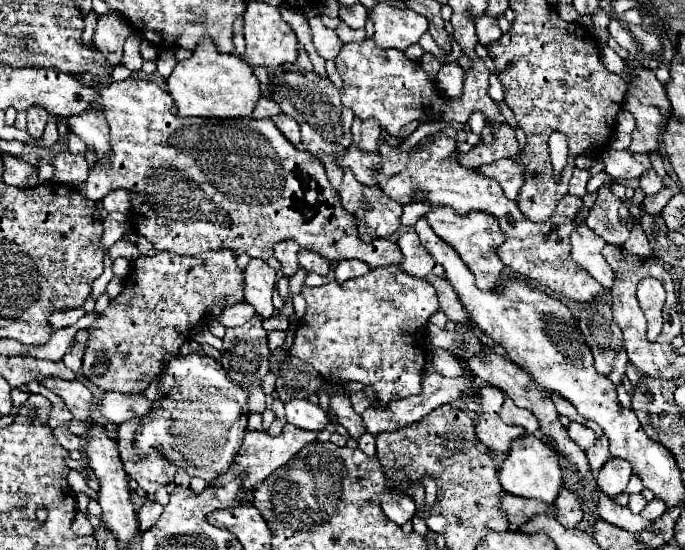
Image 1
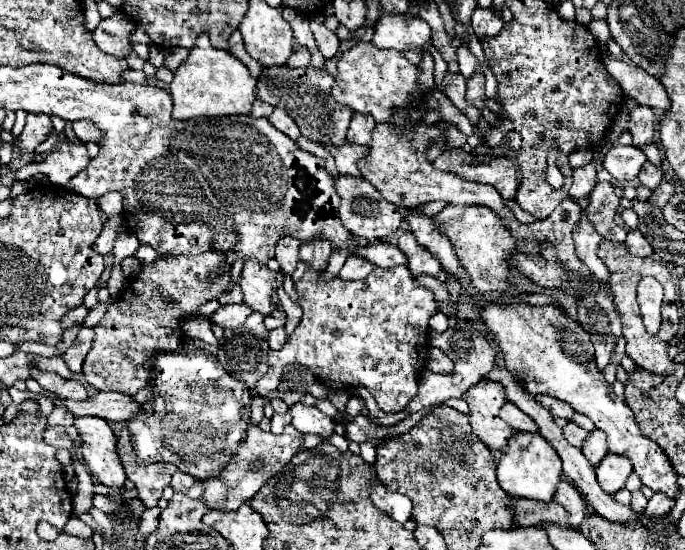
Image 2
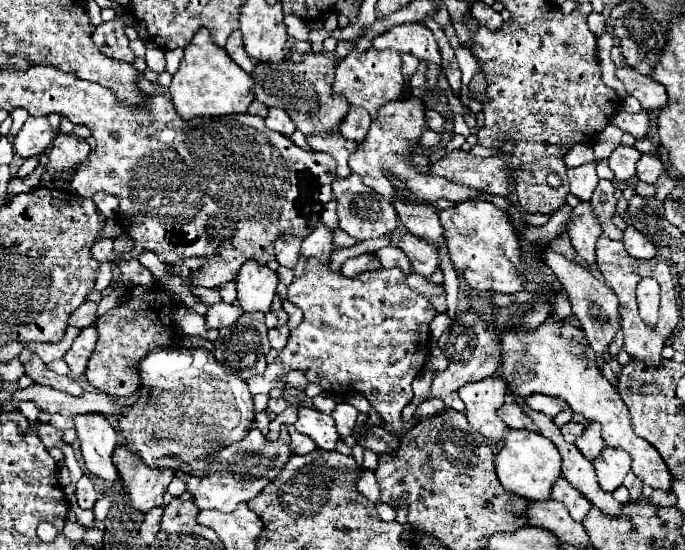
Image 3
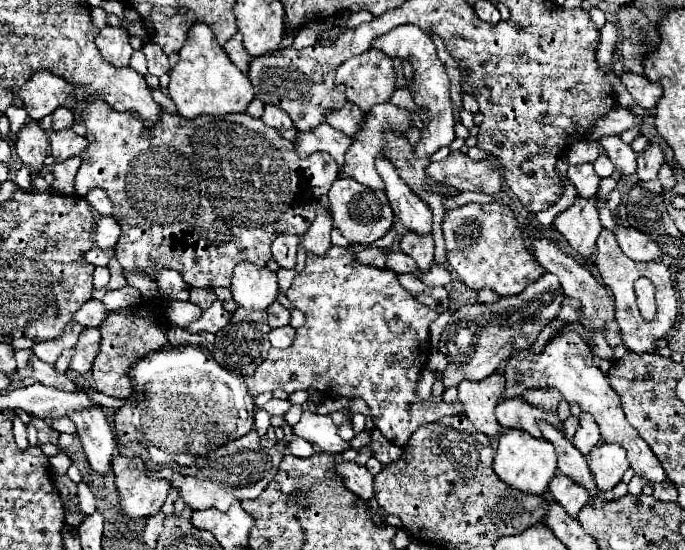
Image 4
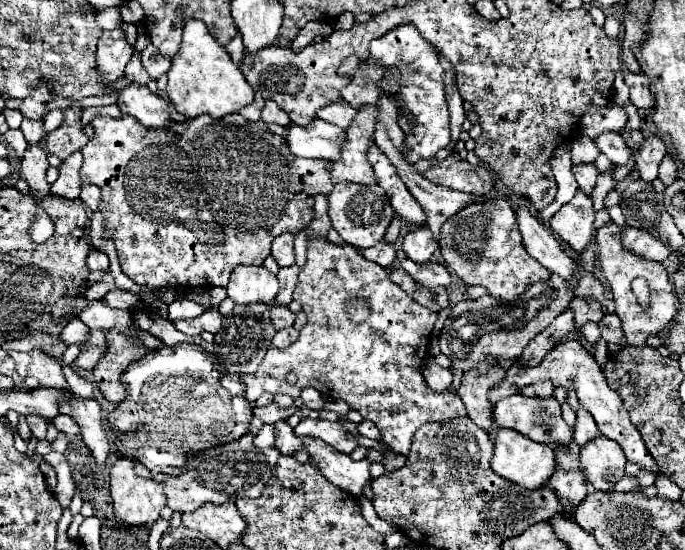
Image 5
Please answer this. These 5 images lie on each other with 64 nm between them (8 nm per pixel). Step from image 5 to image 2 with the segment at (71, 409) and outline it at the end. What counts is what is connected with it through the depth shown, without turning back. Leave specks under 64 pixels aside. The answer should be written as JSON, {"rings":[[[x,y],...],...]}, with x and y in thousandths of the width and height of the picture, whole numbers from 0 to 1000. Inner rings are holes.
{"rings":[[[117,756],[108,764],[108,775],[114,778],[117,785],[117,811],[120,811],[120,833],[126,836],[128,844],[128,855],[131,862],[152,884],[158,884],[164,895],[158,898],[166,927],[161,931],[164,945],[169,953],[184,953],[190,949],[187,942],[187,931],[184,931],[184,913],[181,913],[181,876],[184,876],[184,858],[172,836],[172,822],[169,822],[169,793],[164,785],[164,778],[158,775],[158,767],[152,760],[143,760],[143,756]]]}

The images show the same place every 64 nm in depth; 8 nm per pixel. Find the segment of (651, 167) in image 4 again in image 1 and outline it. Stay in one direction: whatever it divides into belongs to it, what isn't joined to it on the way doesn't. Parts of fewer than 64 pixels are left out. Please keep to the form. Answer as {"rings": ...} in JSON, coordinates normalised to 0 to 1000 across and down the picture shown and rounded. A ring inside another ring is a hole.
{"rings":[[[946,309],[937,324],[934,324],[934,342],[943,356],[952,356],[958,353],[964,342],[966,342],[966,327],[958,320],[955,309]]]}

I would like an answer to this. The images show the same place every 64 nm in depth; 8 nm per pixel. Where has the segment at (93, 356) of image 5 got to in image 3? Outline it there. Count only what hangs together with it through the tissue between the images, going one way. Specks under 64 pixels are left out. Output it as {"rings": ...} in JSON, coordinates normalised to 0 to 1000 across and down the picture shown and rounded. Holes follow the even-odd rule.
{"rings":[[[128,593],[123,600],[117,600],[117,611],[108,618],[105,633],[96,640],[93,655],[99,658],[102,673],[108,684],[117,684],[123,680],[123,669],[126,669],[126,658],[137,636],[137,625],[140,625],[140,596],[137,593]]]}

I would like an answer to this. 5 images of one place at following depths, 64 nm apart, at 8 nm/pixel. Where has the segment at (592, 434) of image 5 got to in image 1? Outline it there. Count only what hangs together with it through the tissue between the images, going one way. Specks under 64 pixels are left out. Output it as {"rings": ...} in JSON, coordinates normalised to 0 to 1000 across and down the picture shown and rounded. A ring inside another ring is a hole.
{"rings":[[[876,793],[870,800],[870,807],[855,818],[855,829],[858,829],[858,840],[861,840],[861,855],[864,858],[873,858],[893,833],[893,825],[888,818],[888,796],[885,793]]]}

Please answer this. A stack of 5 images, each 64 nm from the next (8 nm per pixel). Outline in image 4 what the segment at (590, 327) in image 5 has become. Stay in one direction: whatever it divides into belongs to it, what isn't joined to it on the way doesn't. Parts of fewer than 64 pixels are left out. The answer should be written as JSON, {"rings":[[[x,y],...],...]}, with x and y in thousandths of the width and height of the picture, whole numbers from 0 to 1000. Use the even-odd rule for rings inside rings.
{"rings":[[[876,604],[867,611],[867,625],[870,625],[867,644],[870,644],[873,651],[885,651],[885,655],[893,655],[893,651],[896,651],[896,636],[888,629],[885,615],[882,615]]]}

